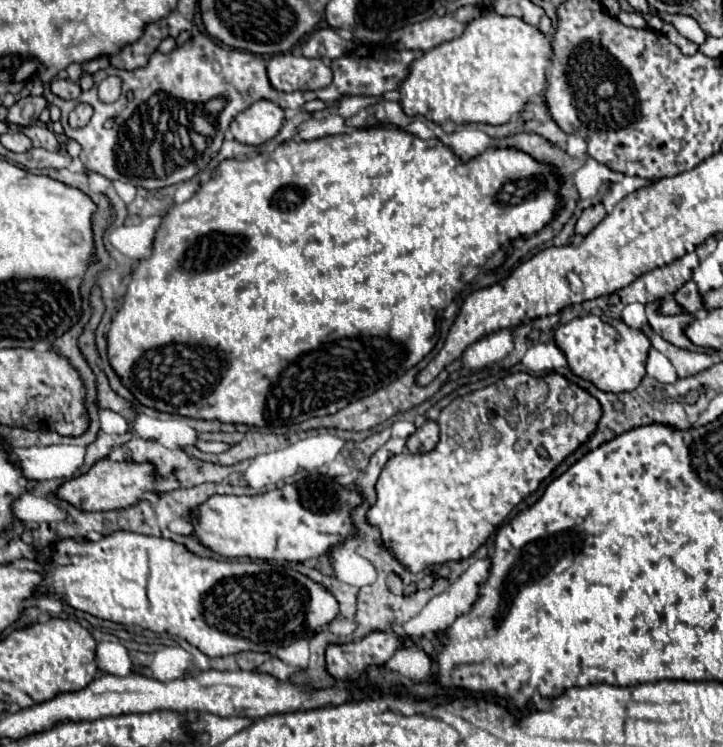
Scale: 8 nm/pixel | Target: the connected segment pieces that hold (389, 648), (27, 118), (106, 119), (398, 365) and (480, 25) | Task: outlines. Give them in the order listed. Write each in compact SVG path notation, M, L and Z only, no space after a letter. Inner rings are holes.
M372 631L360 641L326 647L326 671L336 681L358 681L370 665L386 665L398 649L404 647L404 637L392 631Z
M24 97L8 109L8 123L18 127L34 125L38 123L38 115L42 113L44 107L46 107L44 97Z
M198 33L194 39L186 41L182 47L170 51L168 55L154 53L154 57L150 57L150 65L146 69L142 69L142 73L126 73L126 71L114 69L114 67L98 71L94 75L94 87L90 91L84 91L78 97L80 103L90 103L94 107L94 115L84 129L72 129L68 125L68 113L74 109L76 101L64 101L60 97L54 97L52 105L60 107L60 111L62 111L60 123L64 125L64 133L82 145L80 161L86 171L96 171L110 181L118 179L118 181L154 191L154 189L162 189L168 185L188 181L198 171L202 171L208 165L208 161L212 157L216 157L216 153L220 151L220 145L224 141L224 133L226 133L230 121L242 109L248 109L254 101L268 99L268 101L274 101L276 105L280 105L282 109L290 107L290 109L298 111L298 109L302 109L302 105L306 101L316 99L316 97L318 97L318 93L276 91L266 77L266 61L260 55L252 55L252 53L242 55L242 51L224 49L224 47L216 45L208 35ZM108 75L116 75L122 79L122 95L116 103L110 103L110 105L106 105L98 99L98 89L96 89L98 83L102 79L106 79Z
M372 127L372 129L354 129L352 133L342 133L342 135L330 135L330 137L322 137L322 139L312 139L312 141L286 141L282 143L276 151L272 153L260 153L256 157L250 159L224 159L214 171L212 177L208 181L204 181L200 185L200 189L184 203L180 205L172 205L170 211L162 217L162 223L156 231L154 243L152 243L152 253L148 259L140 259L134 269L132 269L132 279L128 283L124 301L116 313L116 317L112 319L110 331L108 331L108 359L110 359L110 367L114 369L114 373L122 379L122 383L130 389L130 393L136 397L136 401L140 401L142 405L162 411L162 413L172 413L172 415L184 415L184 417L200 417L200 419L216 419L222 423L242 423L242 425L250 425L250 427L282 427L282 425L294 425L294 423L302 423L310 417L320 417L320 415L330 415L336 413L338 409L344 409L348 403L362 399L366 395L372 395L376 389L396 381L398 377L402 377L408 369L412 369L424 355L428 355L436 343L432 343L432 335L436 331L436 313L440 309L444 309L462 289L466 283L470 283L476 275L480 273L488 273L492 269L496 269L498 265L504 263L506 259L506 249L510 247L512 239L518 237L530 237L534 233L538 233L546 223L552 221L554 213L558 207L562 207L562 201L558 197L558 177L556 171L550 165L542 165L538 161L534 161L530 155L516 151L516 149L486 149L482 155L474 157L468 163L462 163L454 157L454 153L444 147L438 139L418 139L406 131L400 129L384 129L384 127Z
M488 13L468 23L466 31L452 41L446 41L430 51L426 51L420 59L416 59L410 67L408 79L400 85L400 105L410 117L426 117L434 123L454 121L456 125L464 123L488 123L488 125L504 125L512 115L518 115L524 105L546 89L546 77L552 63L552 43L546 33L538 27L524 23L518 17L502 17L498 13Z

